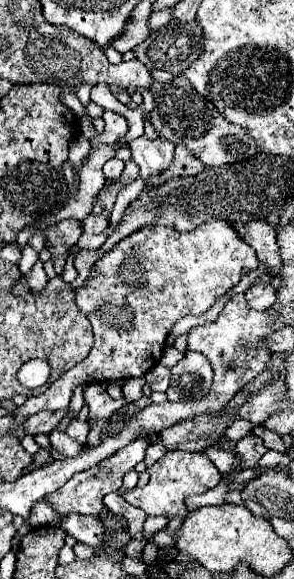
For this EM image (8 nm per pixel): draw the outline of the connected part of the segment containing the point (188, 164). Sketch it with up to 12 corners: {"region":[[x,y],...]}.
{"region":[[185,145],[175,147],[167,173],[151,183],[161,185],[177,175],[197,175],[205,165]]}

